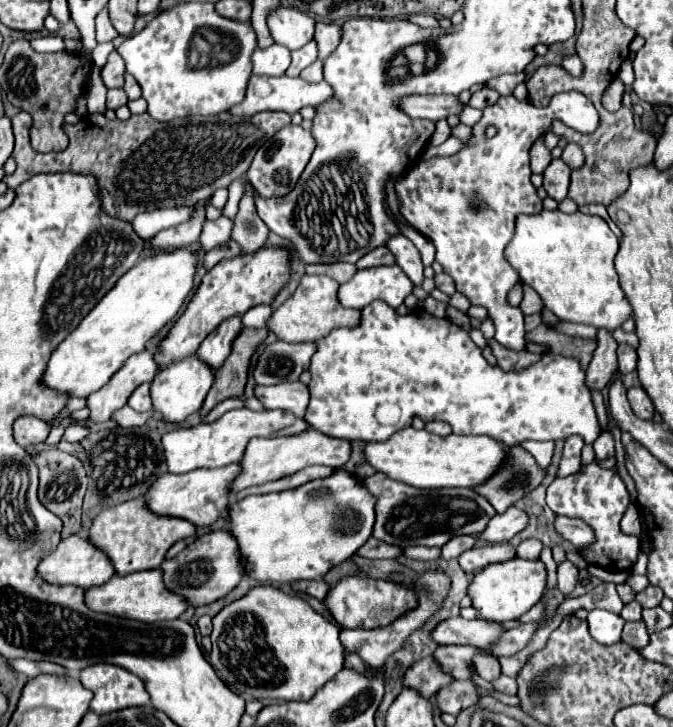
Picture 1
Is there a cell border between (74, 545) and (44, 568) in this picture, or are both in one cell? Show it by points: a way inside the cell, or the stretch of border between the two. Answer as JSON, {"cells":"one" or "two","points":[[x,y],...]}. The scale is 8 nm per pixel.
{"cells":"one","points":[[59,561]]}

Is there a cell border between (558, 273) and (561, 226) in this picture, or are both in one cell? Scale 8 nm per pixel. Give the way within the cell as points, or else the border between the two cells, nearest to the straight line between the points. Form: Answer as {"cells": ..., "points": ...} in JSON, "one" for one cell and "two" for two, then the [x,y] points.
{"cells":"one","points":[[560,250]]}

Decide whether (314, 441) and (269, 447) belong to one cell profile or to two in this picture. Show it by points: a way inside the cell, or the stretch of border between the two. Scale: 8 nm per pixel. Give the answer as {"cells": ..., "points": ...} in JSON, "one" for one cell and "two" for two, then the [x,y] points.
{"cells":"one","points":[[291,446]]}

